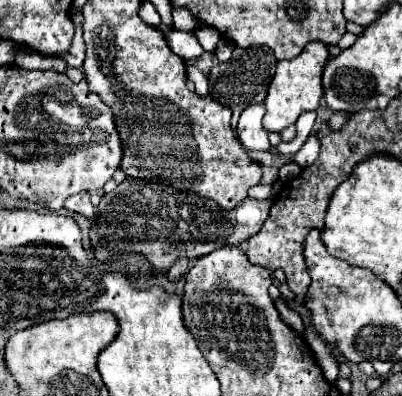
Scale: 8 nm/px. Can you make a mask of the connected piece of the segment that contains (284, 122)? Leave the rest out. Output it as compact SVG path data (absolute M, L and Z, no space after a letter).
M312 41L312 43L308 43L308 47L304 47L304 51L298 57L290 59L290 61L278 61L276 75L268 87L268 95L264 101L266 103L266 115L264 115L264 129L266 131L280 133L288 125L294 125L296 119L304 111L318 109L320 97L324 93L322 71L324 71L324 63L328 63L328 59L330 59L328 47L320 41Z

